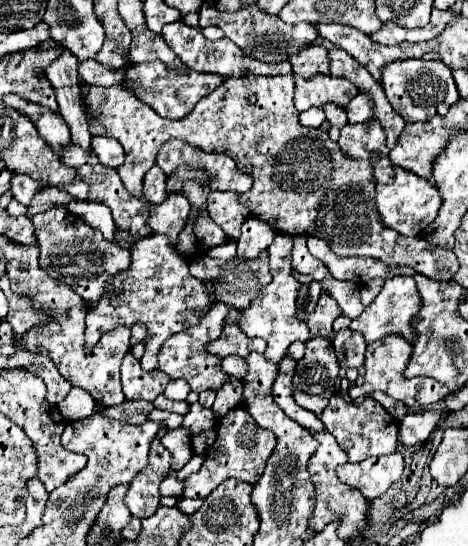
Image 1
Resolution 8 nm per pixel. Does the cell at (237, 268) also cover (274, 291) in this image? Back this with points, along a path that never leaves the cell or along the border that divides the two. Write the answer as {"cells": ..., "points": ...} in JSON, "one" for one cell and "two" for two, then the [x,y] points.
{"cells":"two","points":[[242,313],[245,311],[245,308],[251,305],[255,296],[258,296],[263,291],[263,288],[272,280],[270,258],[267,250]]}

